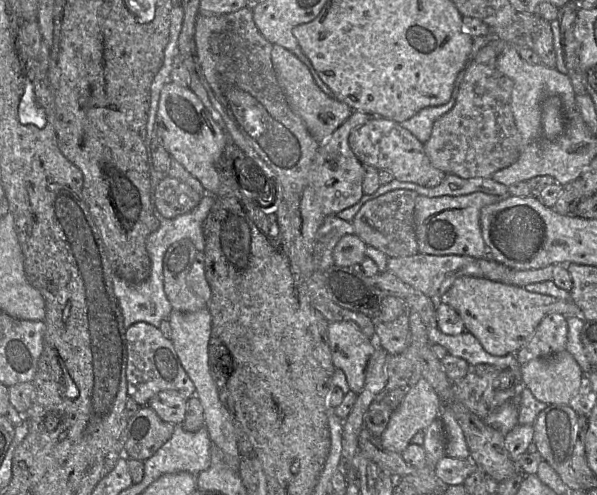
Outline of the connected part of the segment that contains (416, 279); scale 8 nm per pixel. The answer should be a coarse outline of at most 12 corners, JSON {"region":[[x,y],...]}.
{"region":[[417,253],[387,269],[439,301],[462,276],[508,285],[551,281],[555,268],[518,270],[492,258]]}

